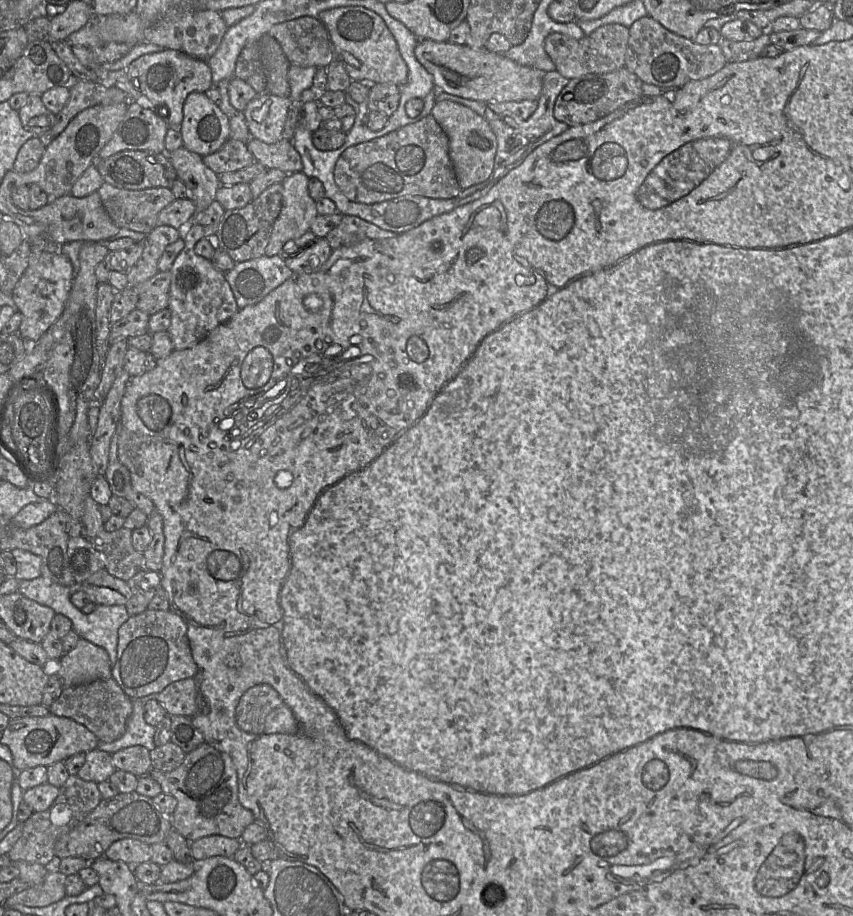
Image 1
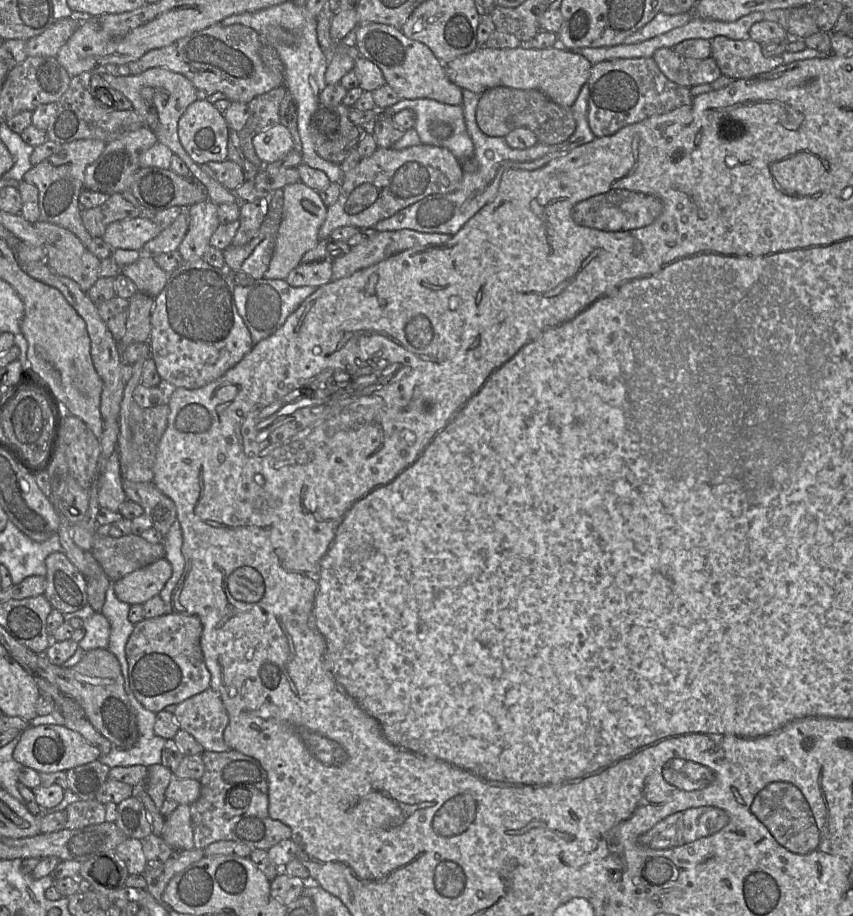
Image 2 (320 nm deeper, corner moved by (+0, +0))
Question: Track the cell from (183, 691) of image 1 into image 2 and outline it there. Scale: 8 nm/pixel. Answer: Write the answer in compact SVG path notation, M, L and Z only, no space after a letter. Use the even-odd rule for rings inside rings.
M211 688L179 703L173 715L179 728L191 734L205 751L231 750L223 739L229 716L220 696Z

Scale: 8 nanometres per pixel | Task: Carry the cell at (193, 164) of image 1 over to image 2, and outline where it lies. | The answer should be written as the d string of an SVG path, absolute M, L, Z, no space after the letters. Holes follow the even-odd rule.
M209 199L189 207L188 231L178 250L183 261L195 261L203 257L210 246L210 238L220 225L218 205Z

